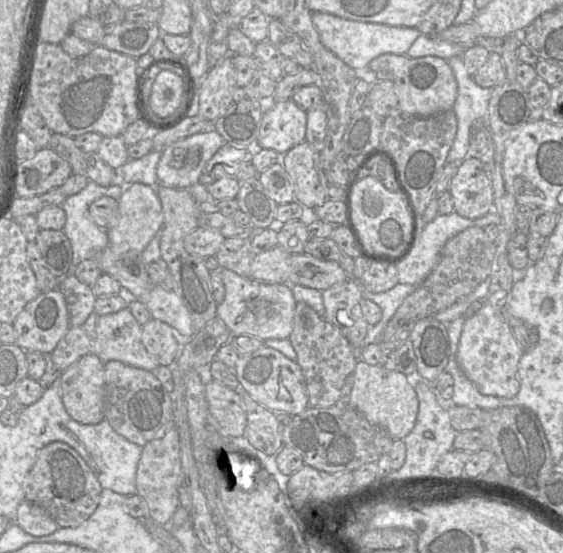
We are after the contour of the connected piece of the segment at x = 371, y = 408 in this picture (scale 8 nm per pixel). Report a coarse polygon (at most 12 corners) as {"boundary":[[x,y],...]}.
{"boundary":[[358,360],[352,406],[393,440],[414,428],[414,378]]}

